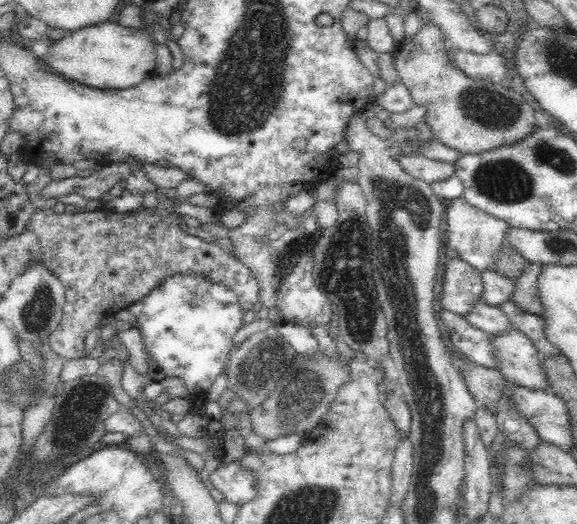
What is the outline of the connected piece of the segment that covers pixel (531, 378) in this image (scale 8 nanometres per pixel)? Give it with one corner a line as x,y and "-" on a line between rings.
515,328
492,338
496,344
498,370
509,382
532,391
552,391
542,364
543,356
526,334

